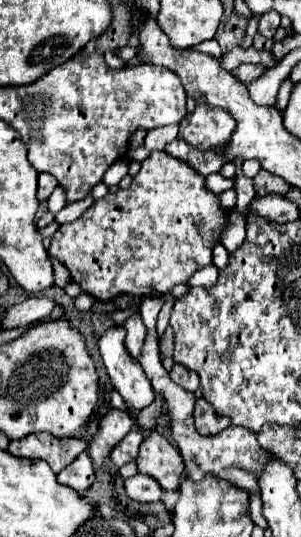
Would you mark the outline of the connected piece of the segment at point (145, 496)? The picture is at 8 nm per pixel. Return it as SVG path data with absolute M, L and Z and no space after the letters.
M135 474L135 476L127 478L125 492L137 502L157 502L157 500L161 500L161 494L163 494L157 480L153 480L151 476L145 476L145 474Z

